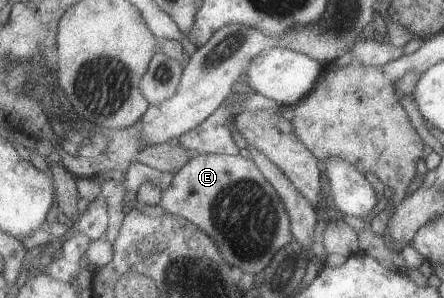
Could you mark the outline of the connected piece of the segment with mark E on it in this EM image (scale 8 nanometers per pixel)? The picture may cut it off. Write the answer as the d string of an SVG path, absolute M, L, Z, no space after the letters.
M201 154L179 170L173 178L173 184L162 195L158 206L174 216L187 218L207 232L219 248L223 248L223 258L231 267L241 268L243 273L259 274L267 270L275 254L294 240L291 218L287 206L275 186L263 175L259 166L249 158L240 155Z

